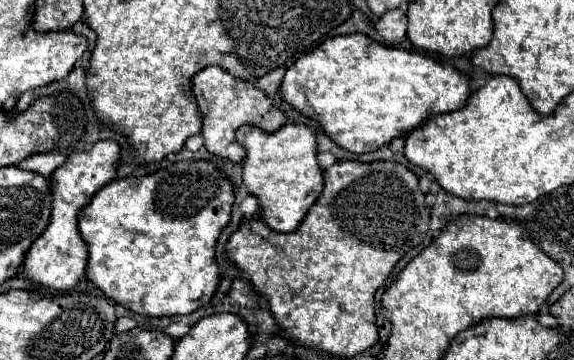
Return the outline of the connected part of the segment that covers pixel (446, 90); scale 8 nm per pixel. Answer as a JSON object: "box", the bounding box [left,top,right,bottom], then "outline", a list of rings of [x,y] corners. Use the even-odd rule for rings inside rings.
{"box":[281,34,471,154],"outline":[[[365,34],[335,36],[325,40],[321,46],[299,58],[287,70],[281,82],[281,90],[283,90],[283,98],[293,108],[317,120],[335,144],[339,144],[343,150],[349,150],[353,154],[379,150],[381,146],[389,144],[393,138],[403,136],[407,130],[419,128],[427,118],[431,118],[431,114],[437,116],[441,112],[453,112],[463,108],[471,94],[469,78],[451,64],[441,64],[419,52],[377,44]]]}

